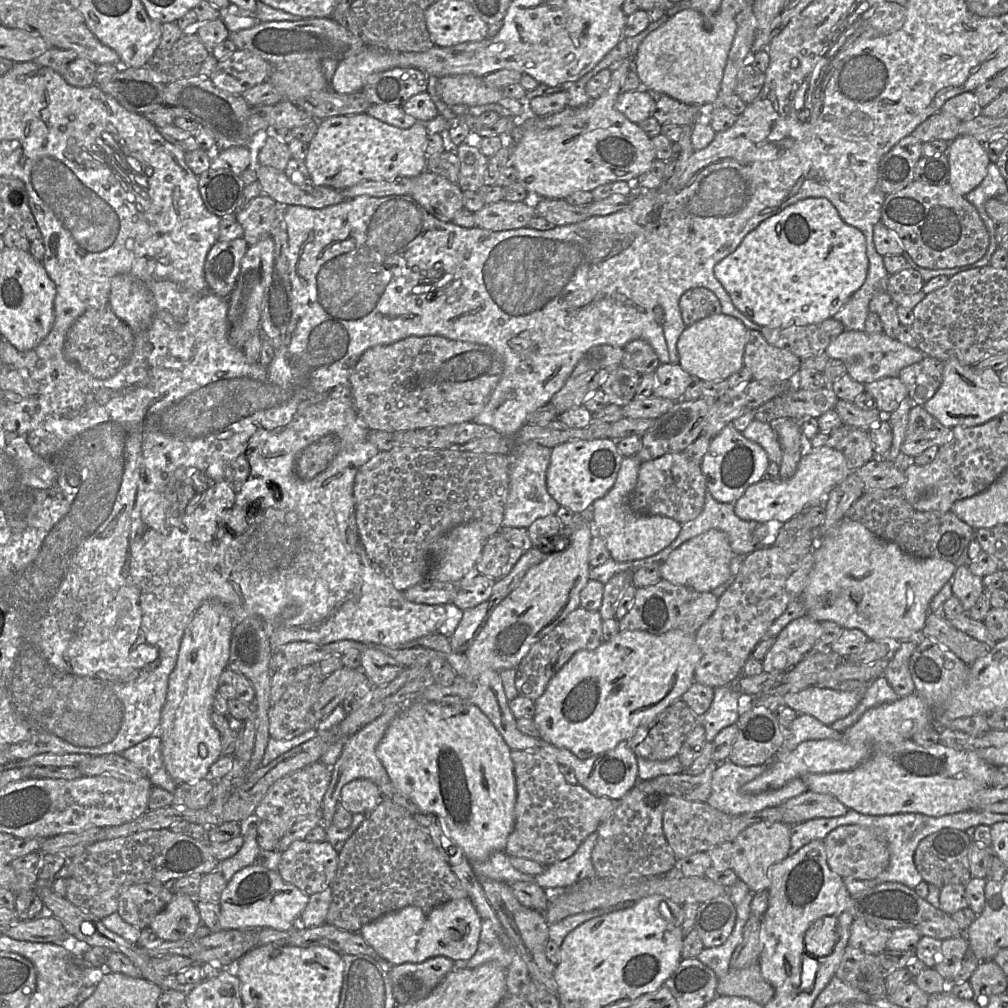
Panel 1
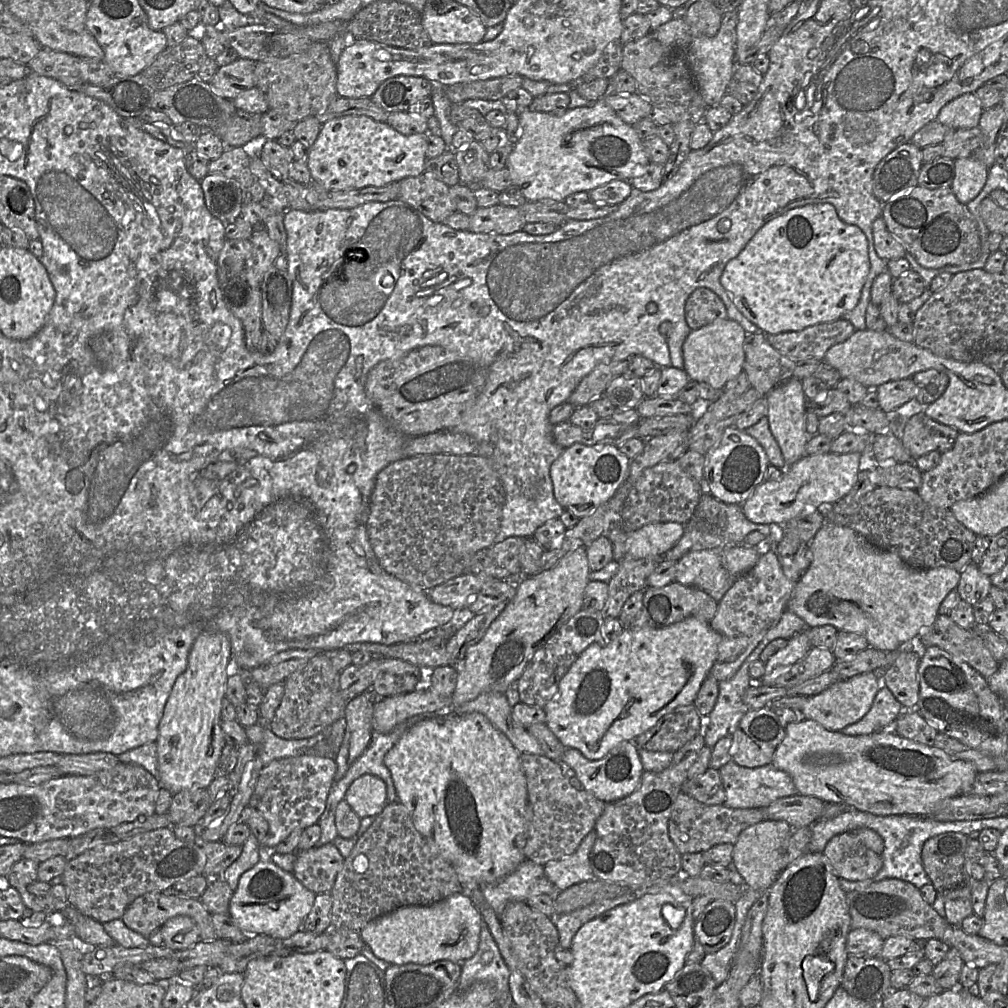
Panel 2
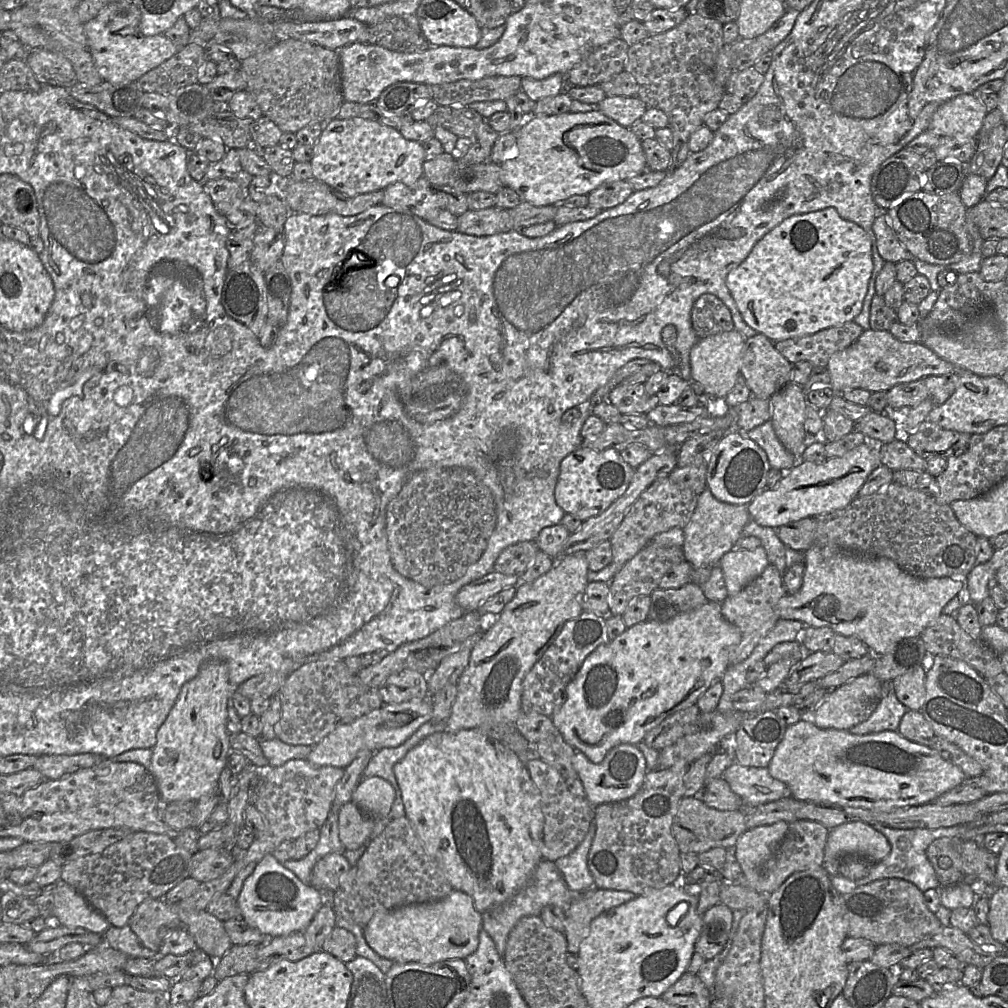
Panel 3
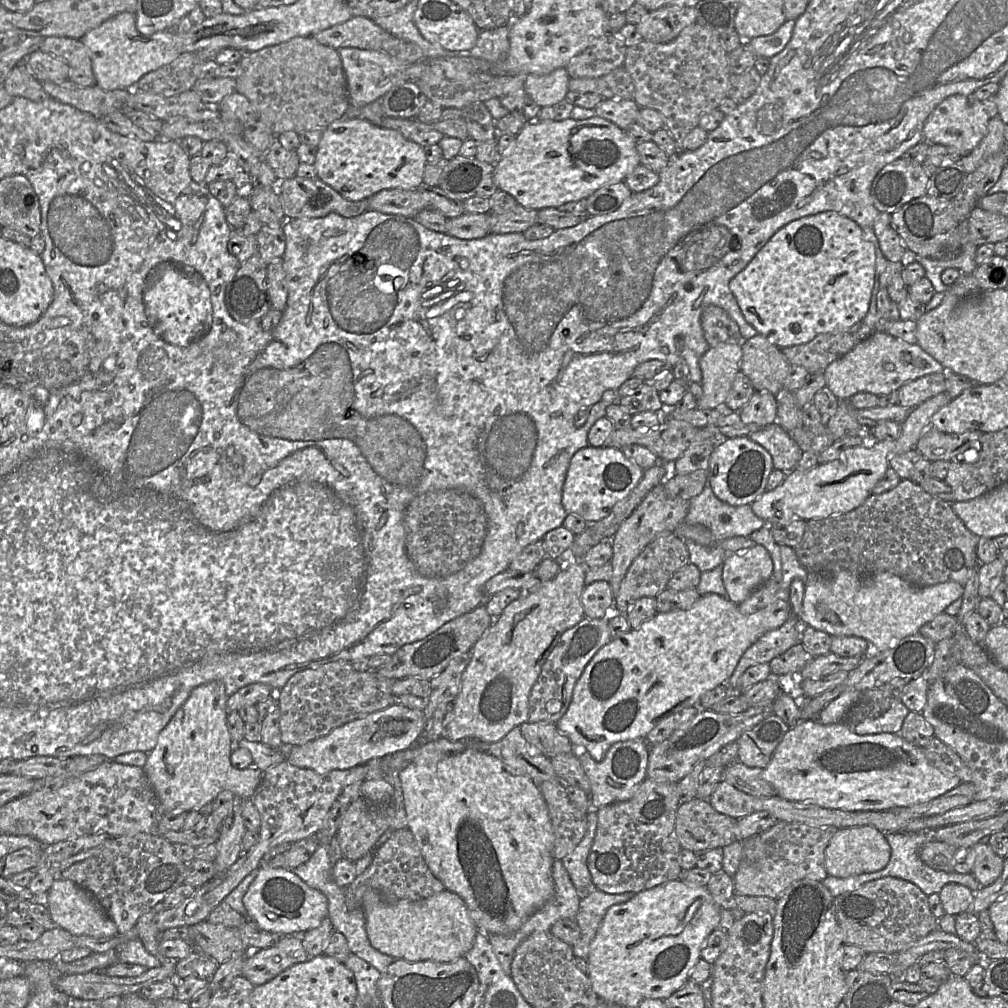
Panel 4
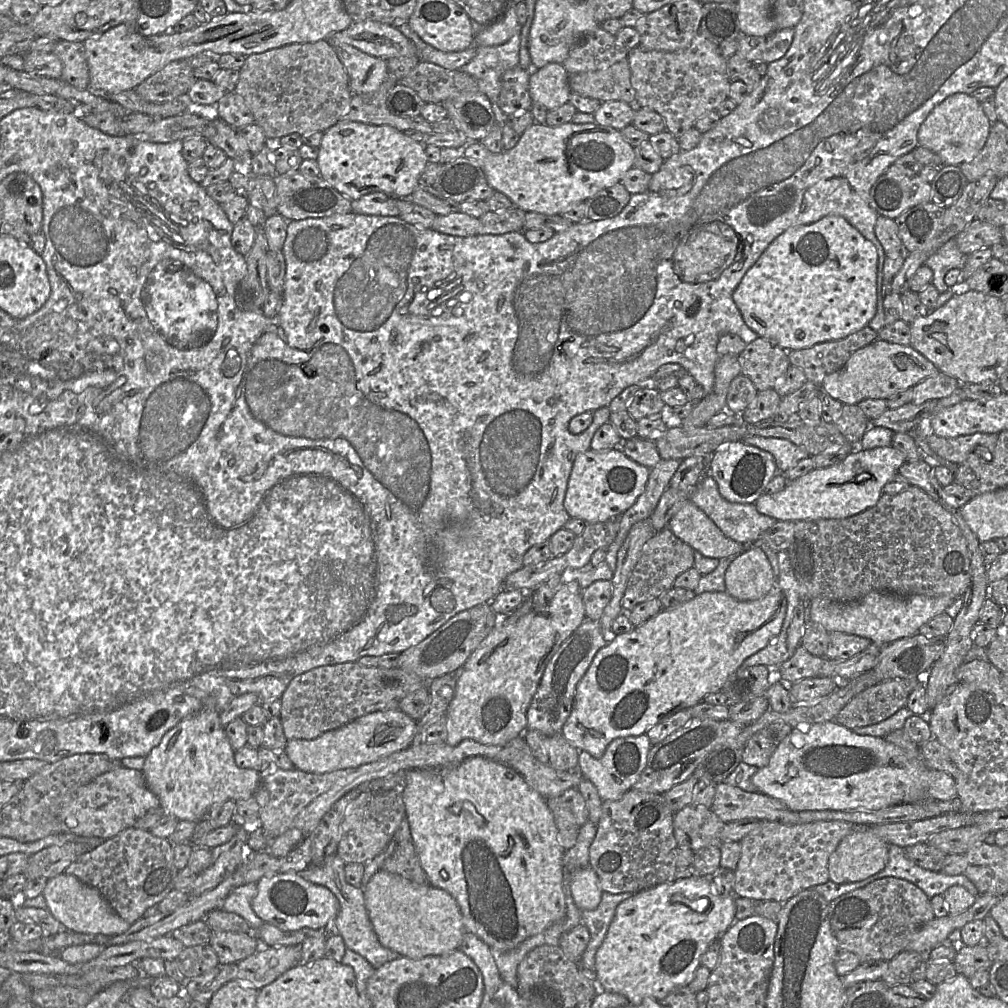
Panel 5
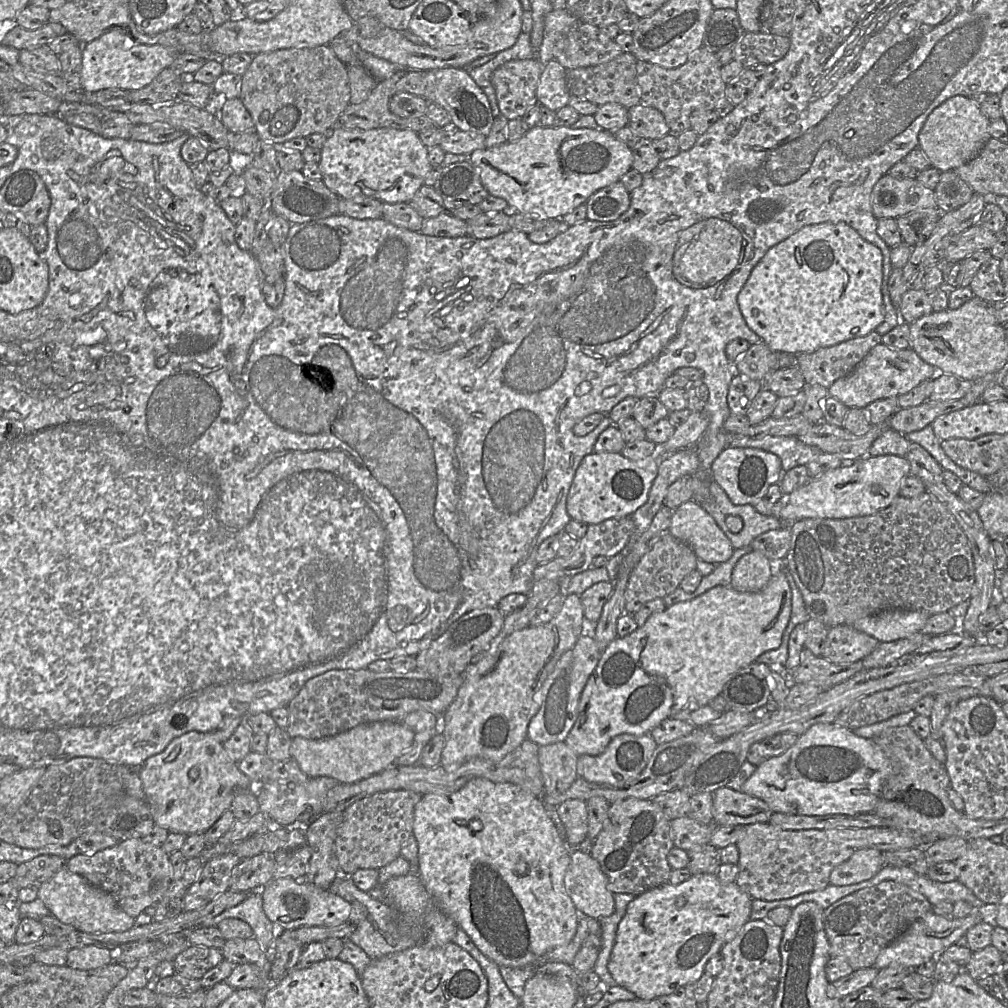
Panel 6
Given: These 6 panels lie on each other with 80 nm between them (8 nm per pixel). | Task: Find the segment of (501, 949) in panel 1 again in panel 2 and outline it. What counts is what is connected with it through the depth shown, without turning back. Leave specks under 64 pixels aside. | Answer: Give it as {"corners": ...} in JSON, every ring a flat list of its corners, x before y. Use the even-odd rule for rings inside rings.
{"corners":[[483,920,478,950,461,965,458,991,467,990,477,981,488,981,495,985,498,992,498,1007,501,1003,512,1002,509,993,509,968]]}

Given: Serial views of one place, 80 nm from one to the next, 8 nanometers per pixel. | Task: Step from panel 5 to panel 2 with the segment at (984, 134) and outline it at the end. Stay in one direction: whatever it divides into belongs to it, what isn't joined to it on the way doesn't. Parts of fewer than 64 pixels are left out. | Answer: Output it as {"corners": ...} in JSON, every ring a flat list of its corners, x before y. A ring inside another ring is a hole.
{"corners":[[967,92,944,105,936,120,950,129,970,129,979,126,983,111,976,94]]}

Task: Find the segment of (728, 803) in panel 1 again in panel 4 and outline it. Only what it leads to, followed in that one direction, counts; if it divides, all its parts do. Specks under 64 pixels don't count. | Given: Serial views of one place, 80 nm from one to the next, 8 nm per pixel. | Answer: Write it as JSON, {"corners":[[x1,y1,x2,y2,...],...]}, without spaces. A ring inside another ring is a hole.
{"corners":[[736,760,725,768,722,780,752,796,771,797,777,795,774,787,762,778,763,770,760,767,748,767]]}

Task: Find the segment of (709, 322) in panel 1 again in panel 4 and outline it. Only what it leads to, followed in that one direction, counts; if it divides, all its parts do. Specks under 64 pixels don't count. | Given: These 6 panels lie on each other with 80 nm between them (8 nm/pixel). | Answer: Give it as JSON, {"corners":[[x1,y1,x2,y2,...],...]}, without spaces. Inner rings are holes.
{"corners":[[722,344,710,347,700,358,699,365,702,372,701,386,703,395,698,402,697,408,717,409,725,404,732,383,740,372,742,352,742,344]]}

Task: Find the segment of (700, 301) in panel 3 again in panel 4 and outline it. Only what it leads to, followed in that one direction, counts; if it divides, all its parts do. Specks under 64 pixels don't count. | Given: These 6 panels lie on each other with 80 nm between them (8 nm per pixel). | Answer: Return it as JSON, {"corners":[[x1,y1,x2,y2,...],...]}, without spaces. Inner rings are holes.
{"corners":[[709,305,701,315,703,334,710,347,722,344,742,344,739,327,722,308]]}

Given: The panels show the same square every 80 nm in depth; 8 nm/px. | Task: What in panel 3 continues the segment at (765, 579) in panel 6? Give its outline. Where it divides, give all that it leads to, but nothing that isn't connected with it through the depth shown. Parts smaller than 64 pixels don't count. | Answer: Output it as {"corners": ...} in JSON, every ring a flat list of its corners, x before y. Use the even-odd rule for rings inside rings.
{"corners":[[762,546,750,550,732,549,719,561,723,571,728,596,740,592,757,578,769,565,767,553]]}

